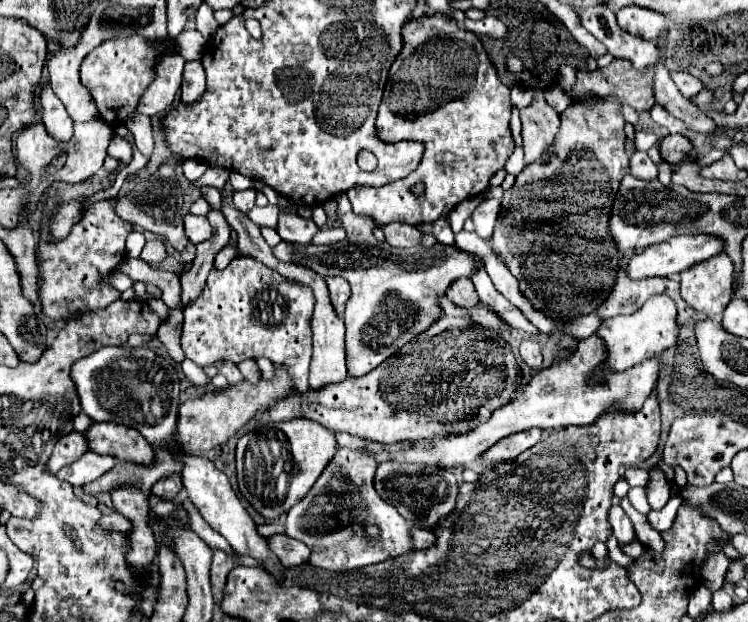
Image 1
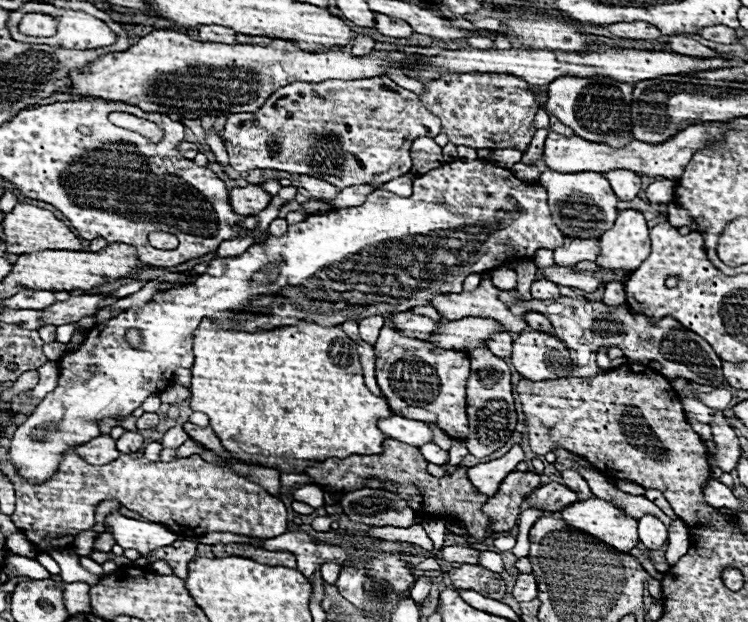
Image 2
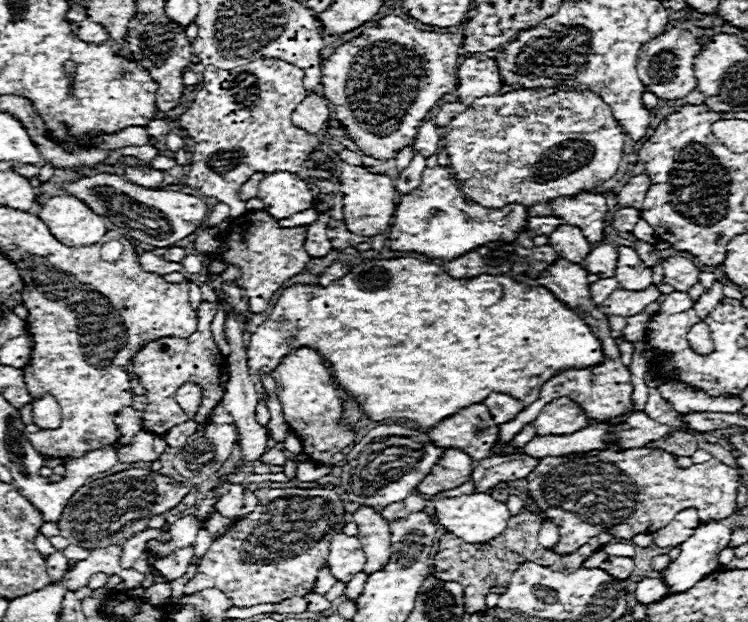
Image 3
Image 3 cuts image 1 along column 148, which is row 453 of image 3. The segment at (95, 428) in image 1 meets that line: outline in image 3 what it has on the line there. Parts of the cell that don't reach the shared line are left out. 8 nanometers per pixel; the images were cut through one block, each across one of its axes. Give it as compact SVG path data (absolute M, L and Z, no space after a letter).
M444 450L442 460L432 468L432 472L418 484L418 492L426 496L440 494L444 490L452 490L470 480L472 474L472 458L468 458L460 450Z

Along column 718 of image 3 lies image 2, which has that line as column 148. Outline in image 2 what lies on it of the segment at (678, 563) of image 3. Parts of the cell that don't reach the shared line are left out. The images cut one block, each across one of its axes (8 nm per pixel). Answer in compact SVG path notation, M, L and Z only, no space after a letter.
M118 510L106 516L106 532L110 532L122 548L134 548L140 552L140 556L146 556L156 548L170 546L178 538L164 524L134 520L122 516Z

